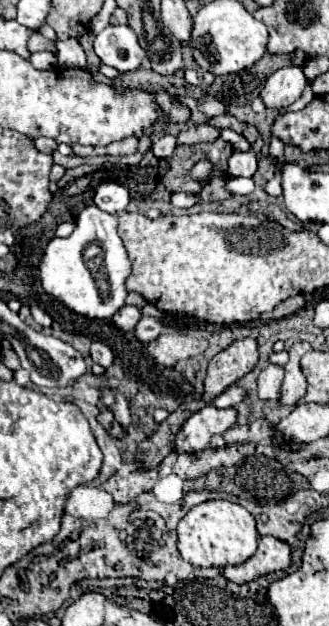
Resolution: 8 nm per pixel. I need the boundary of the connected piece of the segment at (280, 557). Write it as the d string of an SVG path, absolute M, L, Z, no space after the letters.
M260 537L256 553L248 561L240 565L226 565L220 569L220 573L232 583L248 583L266 573L286 569L288 565L290 547L276 537Z

